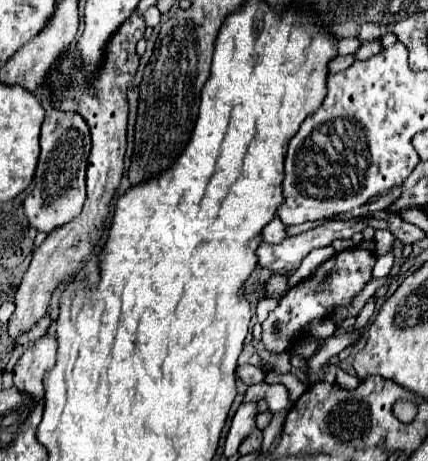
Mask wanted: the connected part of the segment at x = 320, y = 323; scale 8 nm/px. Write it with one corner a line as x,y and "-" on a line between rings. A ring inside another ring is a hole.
314,320
309,328
309,334
317,339
325,339
333,336
337,326
335,323
326,320

